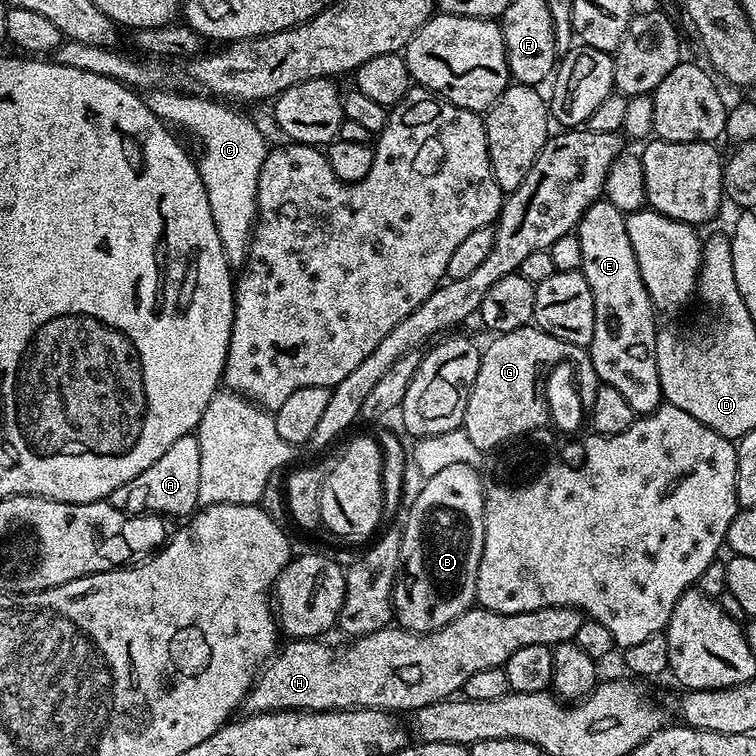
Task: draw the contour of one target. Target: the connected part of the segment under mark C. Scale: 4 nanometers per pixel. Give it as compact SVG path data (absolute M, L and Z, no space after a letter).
M152 90L144 96L146 106L150 106L150 110L158 119L169 122L177 129L185 128L200 143L200 156L198 152L200 177L206 186L206 198L210 202L210 214L214 217L214 226L218 226L218 238L222 238L222 250L226 254L229 265L243 265L248 255L248 242L252 225L256 222L258 174L262 170L262 162L268 157L269 141L264 141L264 136L260 133L259 126L250 117L243 116L240 112L235 112L232 109L235 107L229 106L219 99L209 98L204 94L187 96L184 92L160 91Z

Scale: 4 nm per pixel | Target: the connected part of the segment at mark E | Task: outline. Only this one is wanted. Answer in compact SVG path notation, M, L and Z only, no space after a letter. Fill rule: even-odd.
M596 200L582 214L574 235L582 246L582 262L579 271L583 272L590 286L590 294L594 294L594 338L586 351L592 359L592 370L600 384L609 384L630 402L633 414L647 414L660 407L660 379L656 365L656 333L658 331L658 313L652 307L652 299L642 282L642 274L638 270L638 258L634 258L634 246L630 246L630 234L626 234L625 213L620 212L609 200Z

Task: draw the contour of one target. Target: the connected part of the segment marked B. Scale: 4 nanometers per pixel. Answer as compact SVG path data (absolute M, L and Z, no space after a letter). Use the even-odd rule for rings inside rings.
M468 464L445 466L423 481L420 493L408 508L400 533L400 572L392 591L392 611L399 627L408 632L436 632L476 604L478 566L484 545L484 490L481 473Z

